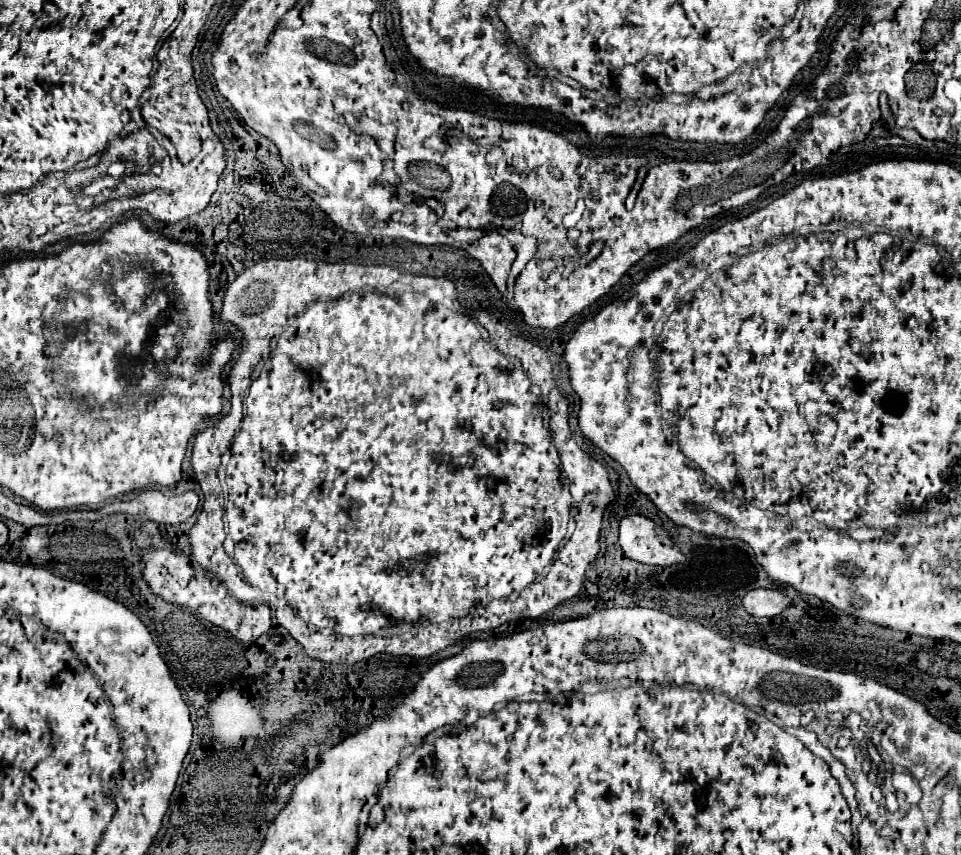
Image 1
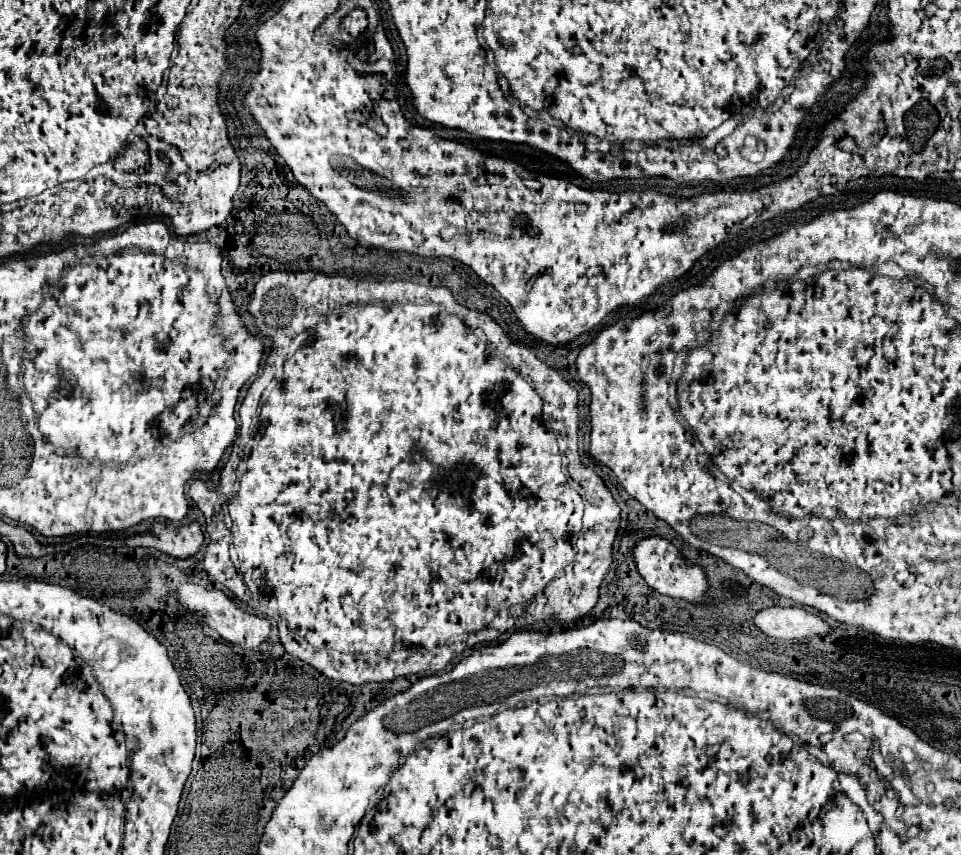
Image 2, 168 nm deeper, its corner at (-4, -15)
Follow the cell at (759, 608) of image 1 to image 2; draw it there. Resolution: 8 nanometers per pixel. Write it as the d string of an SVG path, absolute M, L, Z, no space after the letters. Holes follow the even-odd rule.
M764 608L754 616L754 626L772 638L806 638L828 634L830 626L804 608Z

